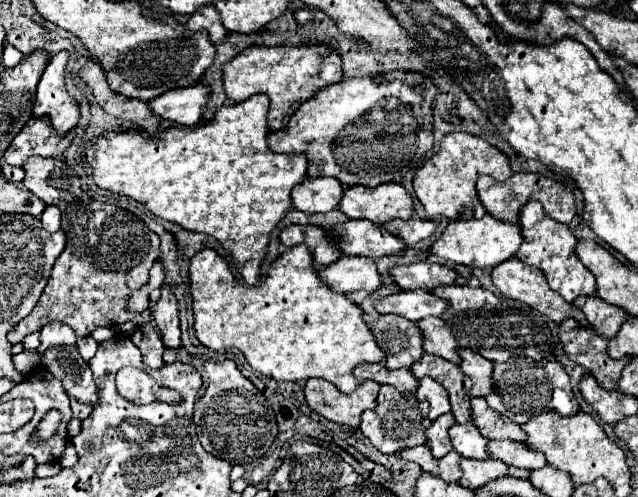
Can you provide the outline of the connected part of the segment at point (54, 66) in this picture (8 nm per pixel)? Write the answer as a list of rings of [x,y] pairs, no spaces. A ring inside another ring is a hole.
[[[59,52],[51,58],[39,80],[37,98],[33,104],[33,116],[47,114],[59,134],[65,134],[79,120],[79,104],[65,88],[65,66],[69,58],[69,52]]]

